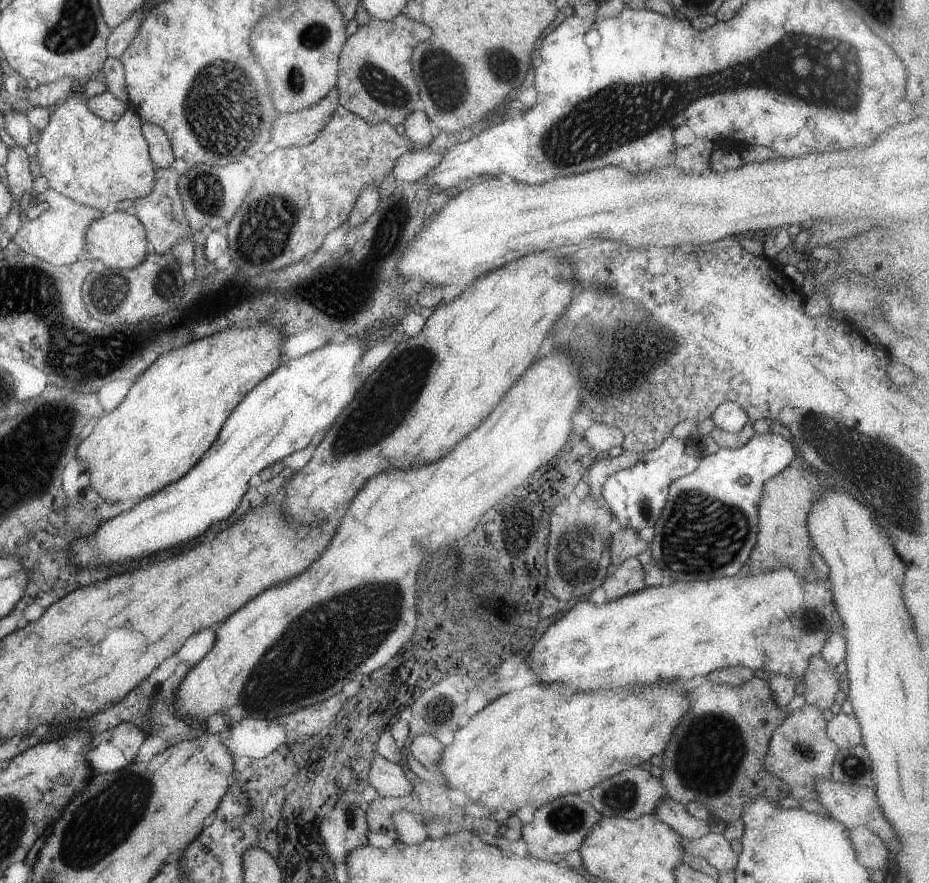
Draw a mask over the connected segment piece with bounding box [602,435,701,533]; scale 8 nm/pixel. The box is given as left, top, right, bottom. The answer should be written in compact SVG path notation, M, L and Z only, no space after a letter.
M669 435L653 450L639 454L639 460L629 469L623 469L609 475L603 484L603 500L605 506L617 519L621 528L640 532L645 526L653 528L666 498L669 485L678 478L693 472L701 456L700 444L690 439L676 439Z

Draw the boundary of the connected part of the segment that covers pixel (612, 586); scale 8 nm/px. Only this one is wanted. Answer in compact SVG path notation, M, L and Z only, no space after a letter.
M636 557L624 560L617 571L611 576L606 576L601 584L604 592L604 600L612 601L627 593L632 593L642 589L644 586L644 574L642 565Z

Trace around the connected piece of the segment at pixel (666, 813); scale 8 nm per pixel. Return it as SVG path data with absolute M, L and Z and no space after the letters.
M669 797L660 800L652 812L661 822L672 828L679 837L685 837L687 842L694 842L710 830L707 820L689 815L685 810L685 805Z

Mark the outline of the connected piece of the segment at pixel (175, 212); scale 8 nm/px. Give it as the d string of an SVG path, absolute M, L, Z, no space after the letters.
M156 167L154 170L154 183L152 191L143 198L132 200L132 206L129 209L131 214L138 218L138 221L144 226L146 234L146 252L164 255L170 252L171 245L179 240L191 240L194 233L188 225L183 203L178 191L178 180L180 174L173 167Z

